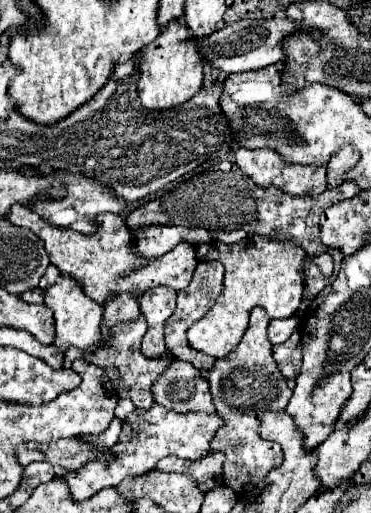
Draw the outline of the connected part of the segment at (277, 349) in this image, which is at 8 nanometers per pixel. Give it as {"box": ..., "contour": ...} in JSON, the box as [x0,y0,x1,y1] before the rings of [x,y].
{"box":[272,332,300,380],"contour":[[[294,332],[284,344],[278,344],[278,346],[274,346],[272,348],[272,356],[274,356],[274,360],[276,360],[276,364],[278,364],[278,370],[280,370],[280,374],[286,378],[286,380],[294,380],[296,376],[298,376],[298,364],[300,364],[300,360],[296,360],[296,356],[294,356],[294,350],[300,346],[300,334],[298,332]]]}

